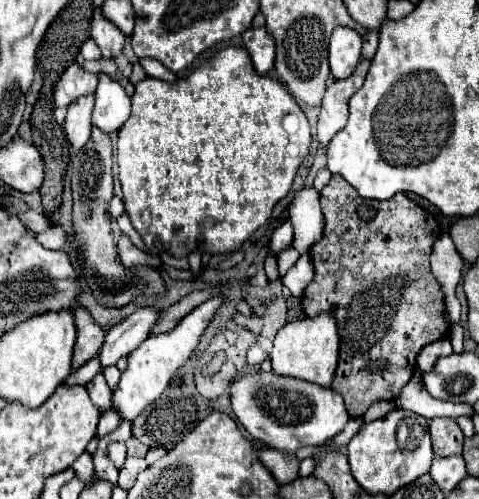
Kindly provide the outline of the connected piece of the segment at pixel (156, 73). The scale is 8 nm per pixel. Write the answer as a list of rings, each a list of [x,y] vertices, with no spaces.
[[[141,60],[141,66],[145,68],[147,76],[153,76],[153,78],[159,78],[159,80],[165,80],[165,82],[175,82],[177,76],[173,72],[169,72],[163,64],[155,62],[155,60]]]

